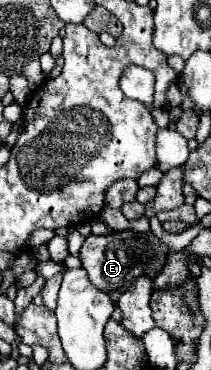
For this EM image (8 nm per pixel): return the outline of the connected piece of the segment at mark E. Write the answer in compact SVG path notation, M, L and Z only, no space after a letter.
M112 231L108 235L88 235L82 249L80 261L88 273L88 279L94 287L110 293L114 301L132 285L132 281L140 275L160 275L170 249L152 233L138 233L138 231Z

